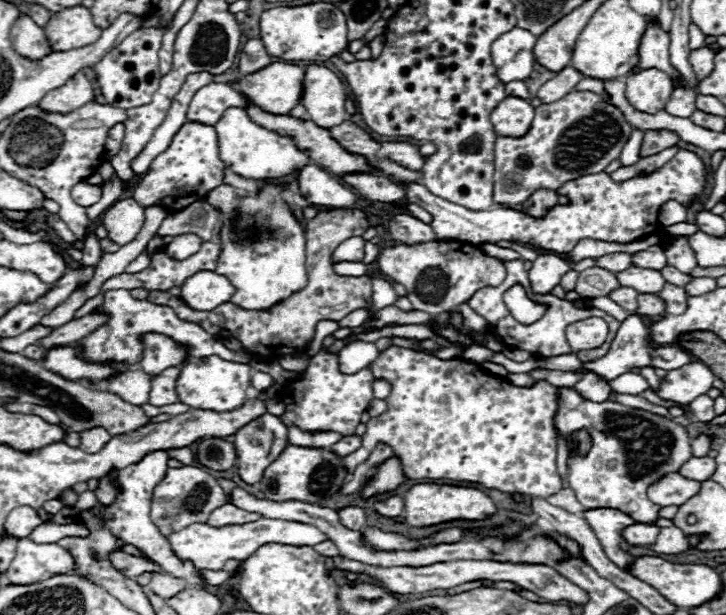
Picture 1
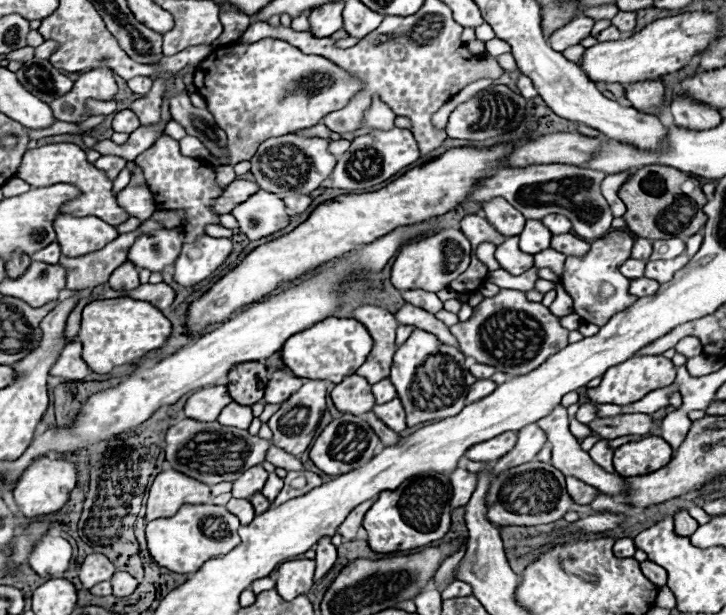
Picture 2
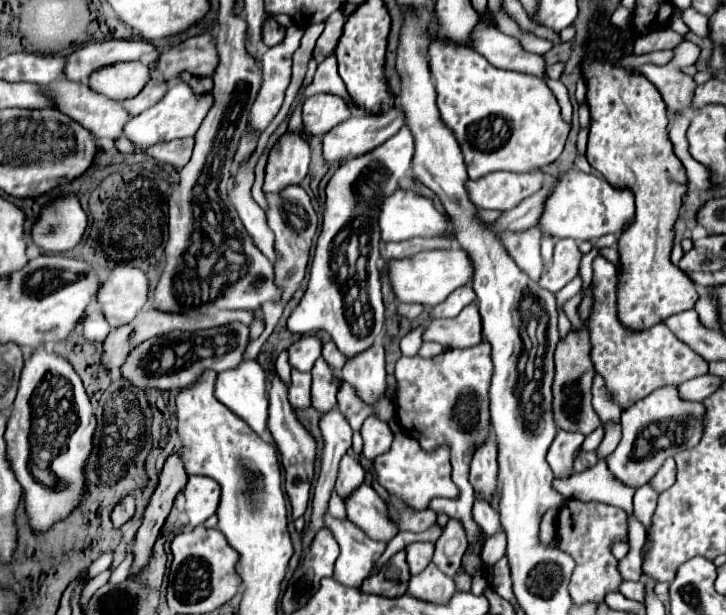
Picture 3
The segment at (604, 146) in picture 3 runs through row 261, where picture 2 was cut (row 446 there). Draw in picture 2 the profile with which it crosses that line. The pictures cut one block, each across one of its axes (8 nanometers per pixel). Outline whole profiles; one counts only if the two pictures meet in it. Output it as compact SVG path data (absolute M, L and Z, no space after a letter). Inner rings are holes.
M660 436L628 442L614 450L614 470L622 476L644 476L664 468L672 458L672 448Z

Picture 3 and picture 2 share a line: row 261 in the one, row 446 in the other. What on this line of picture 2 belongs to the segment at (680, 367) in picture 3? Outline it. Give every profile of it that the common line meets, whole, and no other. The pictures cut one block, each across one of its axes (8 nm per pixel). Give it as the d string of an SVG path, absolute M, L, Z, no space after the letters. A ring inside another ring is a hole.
M600 440L600 442L596 442L594 448L590 450L590 456L592 456L592 460L594 460L598 466L602 466L602 468L608 470L608 472L614 472L612 452L614 452L614 450L608 448L608 442L606 442L606 440Z

